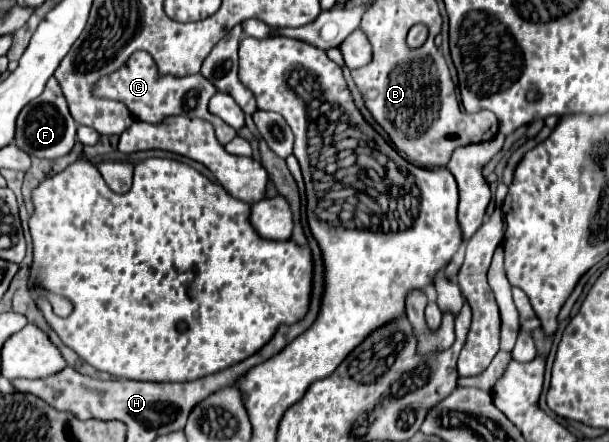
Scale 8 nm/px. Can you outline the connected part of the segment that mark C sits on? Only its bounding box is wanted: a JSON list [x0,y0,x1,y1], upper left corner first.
[94,53,236,145]

